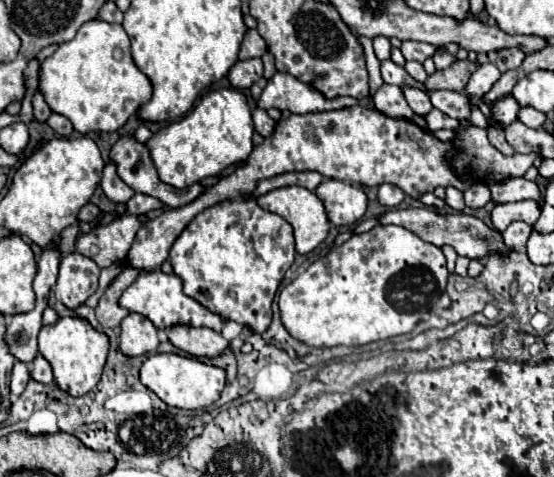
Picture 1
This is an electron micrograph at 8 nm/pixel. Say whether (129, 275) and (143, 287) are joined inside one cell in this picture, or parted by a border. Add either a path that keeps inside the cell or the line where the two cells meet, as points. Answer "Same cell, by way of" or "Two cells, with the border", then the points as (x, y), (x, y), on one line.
Two cells, with the border (130, 312), (119, 305), (119, 297), (121, 297), (123, 291), (129, 285), (135, 282), (140, 272)

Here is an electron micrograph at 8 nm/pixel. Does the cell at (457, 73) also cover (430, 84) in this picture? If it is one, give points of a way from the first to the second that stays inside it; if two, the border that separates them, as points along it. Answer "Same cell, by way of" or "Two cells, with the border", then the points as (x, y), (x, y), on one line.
Same cell, by way of (445, 85)

